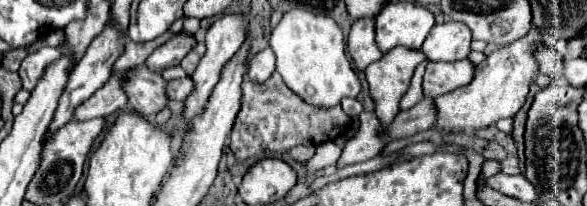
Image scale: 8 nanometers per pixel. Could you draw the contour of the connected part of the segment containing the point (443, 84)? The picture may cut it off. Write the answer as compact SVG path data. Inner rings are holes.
M470 60L460 62L428 62L424 74L424 94L438 98L460 86L466 86L474 76L474 64Z

